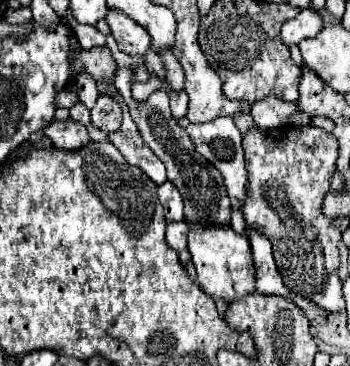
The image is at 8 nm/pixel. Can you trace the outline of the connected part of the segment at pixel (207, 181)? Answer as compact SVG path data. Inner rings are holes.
M153 92L149 100L135 102L131 96L125 96L125 102L135 118L135 124L139 126L139 132L145 140L145 144L161 158L161 162L167 168L167 180L177 186L177 190L183 196L185 204L185 220L189 224L199 226L227 226L231 224L231 198L227 194L227 188L223 184L223 176L215 166L211 166L207 160L197 154L193 142L189 140L189 134L177 126L171 110L169 110L169 96L167 92Z

